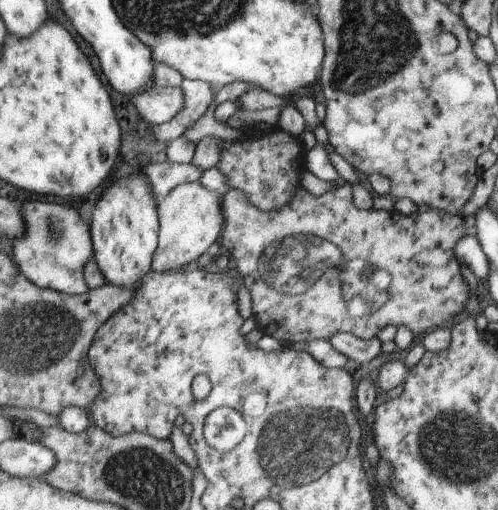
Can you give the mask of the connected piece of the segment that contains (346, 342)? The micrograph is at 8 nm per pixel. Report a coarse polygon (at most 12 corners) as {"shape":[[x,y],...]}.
{"shape":[[338,332],[329,342],[336,351],[359,364],[381,351],[376,335],[363,340]]}

